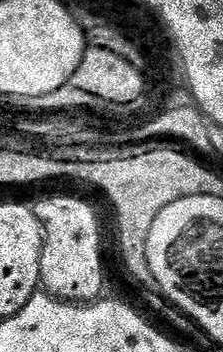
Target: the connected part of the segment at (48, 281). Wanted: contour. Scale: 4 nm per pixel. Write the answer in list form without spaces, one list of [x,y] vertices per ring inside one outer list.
[[[47,197],[44,201],[34,202],[33,208],[43,225],[42,288],[60,301],[87,303],[98,298],[103,289],[103,237],[99,234],[99,217],[94,207],[79,197]]]

